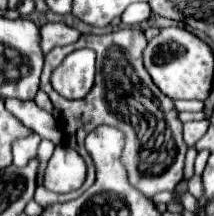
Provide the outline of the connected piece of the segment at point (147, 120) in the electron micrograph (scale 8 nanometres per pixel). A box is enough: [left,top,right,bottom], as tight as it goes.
[40,27,188,199]

